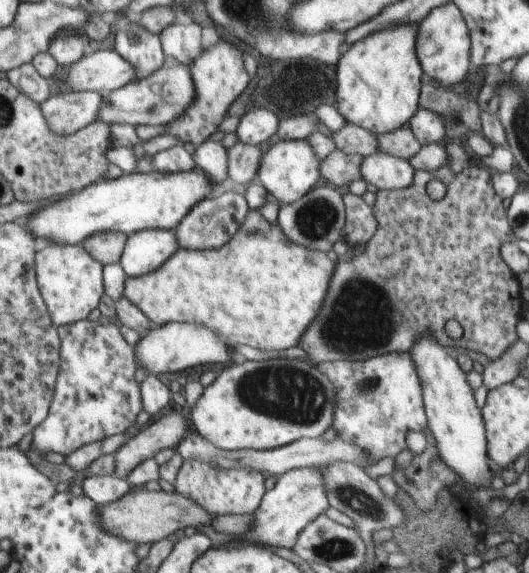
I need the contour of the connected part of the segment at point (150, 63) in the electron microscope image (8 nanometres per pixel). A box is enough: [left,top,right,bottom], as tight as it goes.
[114,18,165,82]

